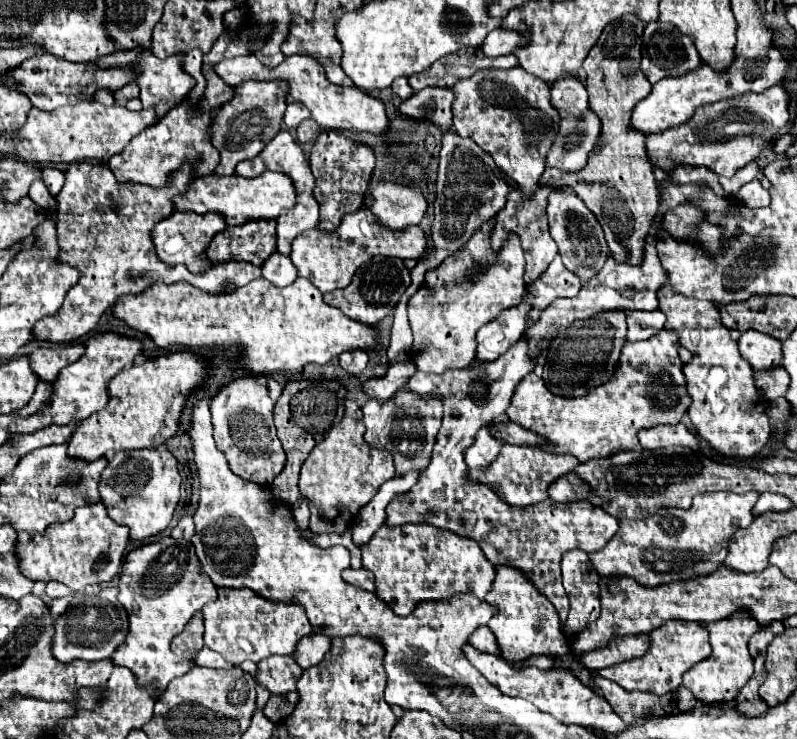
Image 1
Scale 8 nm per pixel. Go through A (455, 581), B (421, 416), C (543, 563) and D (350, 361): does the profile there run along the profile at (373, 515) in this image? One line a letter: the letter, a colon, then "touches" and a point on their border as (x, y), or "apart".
A: touches (373, 534)
B: touches (407, 472)
C: touches (399, 494)
D: apart

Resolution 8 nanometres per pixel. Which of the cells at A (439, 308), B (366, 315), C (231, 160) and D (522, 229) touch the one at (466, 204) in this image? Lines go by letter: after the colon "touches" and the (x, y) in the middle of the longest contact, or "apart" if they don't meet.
A: touches (457, 250)
B: touches (410, 278)
C: apart
D: touches (504, 205)

